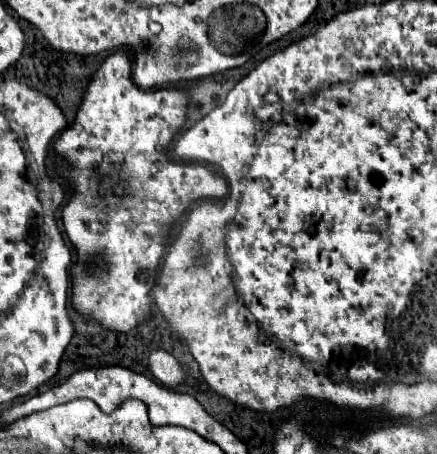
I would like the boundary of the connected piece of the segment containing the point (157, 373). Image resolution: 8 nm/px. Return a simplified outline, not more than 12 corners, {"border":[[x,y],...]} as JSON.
{"border":[[168,351],[150,353],[148,369],[166,387],[184,377],[182,365]]}

